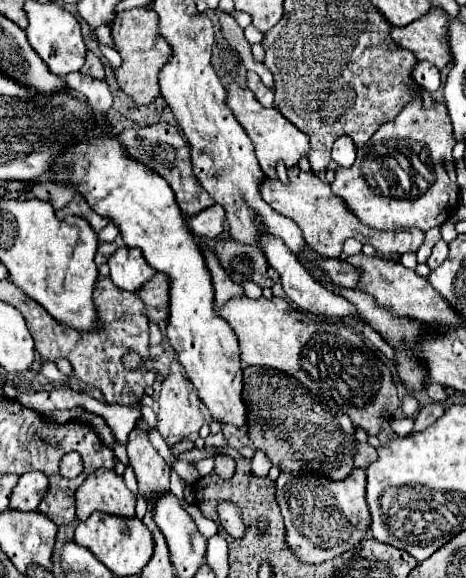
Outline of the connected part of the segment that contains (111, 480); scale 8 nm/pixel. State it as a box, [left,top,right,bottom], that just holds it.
[75,469,135,521]

